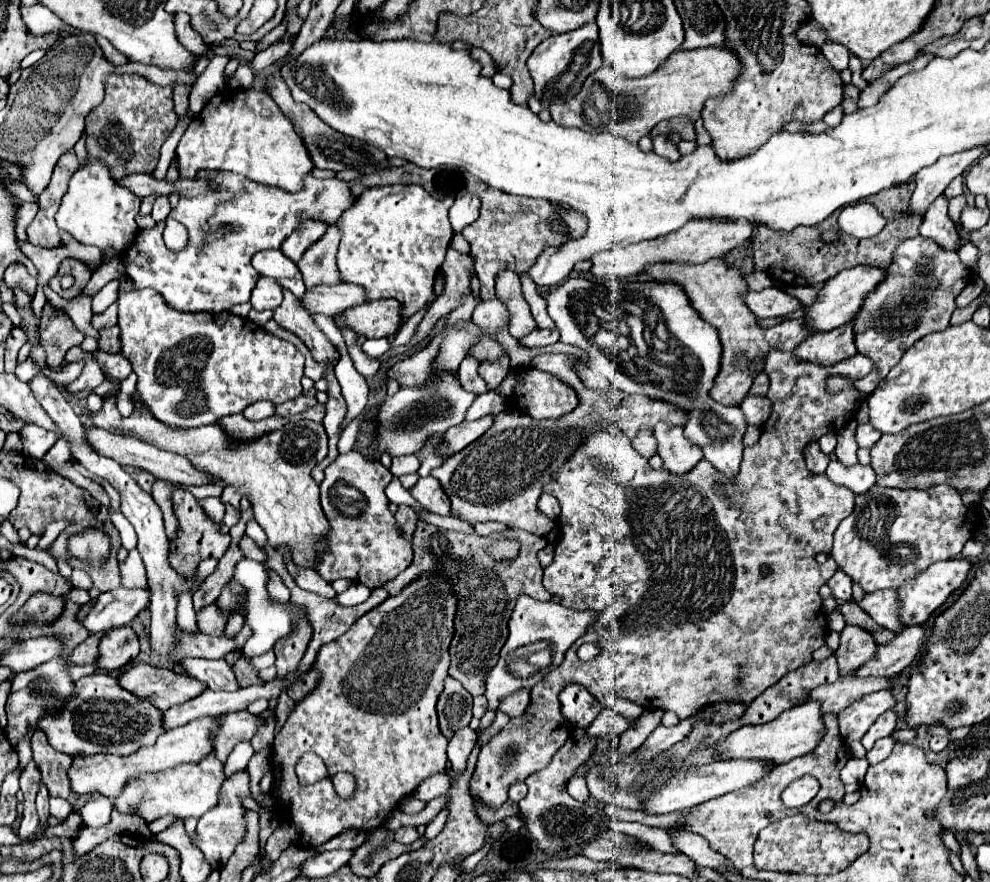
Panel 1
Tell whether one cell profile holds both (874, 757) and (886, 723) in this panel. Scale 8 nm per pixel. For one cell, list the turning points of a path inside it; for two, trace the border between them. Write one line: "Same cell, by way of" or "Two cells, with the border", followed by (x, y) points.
Two cells, with the border (867, 750), (872, 749), (876, 741), (879, 741), (881, 738), (890, 736)

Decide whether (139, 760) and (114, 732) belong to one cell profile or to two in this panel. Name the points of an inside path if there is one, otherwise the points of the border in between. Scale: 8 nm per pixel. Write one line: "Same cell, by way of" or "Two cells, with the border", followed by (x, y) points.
Two cells, with the border (72, 757), (75, 757), (77, 754), (85, 756), (96, 753), (128, 756), (143, 746), (154, 745), (158, 737), (164, 732)

